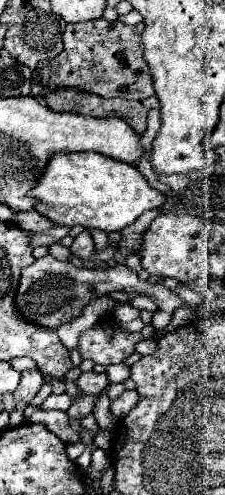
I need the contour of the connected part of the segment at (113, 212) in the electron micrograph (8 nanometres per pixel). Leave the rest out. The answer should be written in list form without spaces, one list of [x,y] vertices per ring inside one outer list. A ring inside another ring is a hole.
[[[56,153],[48,159],[44,175],[28,193],[36,199],[36,211],[56,225],[82,225],[86,229],[102,229],[106,233],[122,231],[132,225],[142,213],[164,205],[166,197],[152,189],[146,177],[122,161],[102,153]]]

